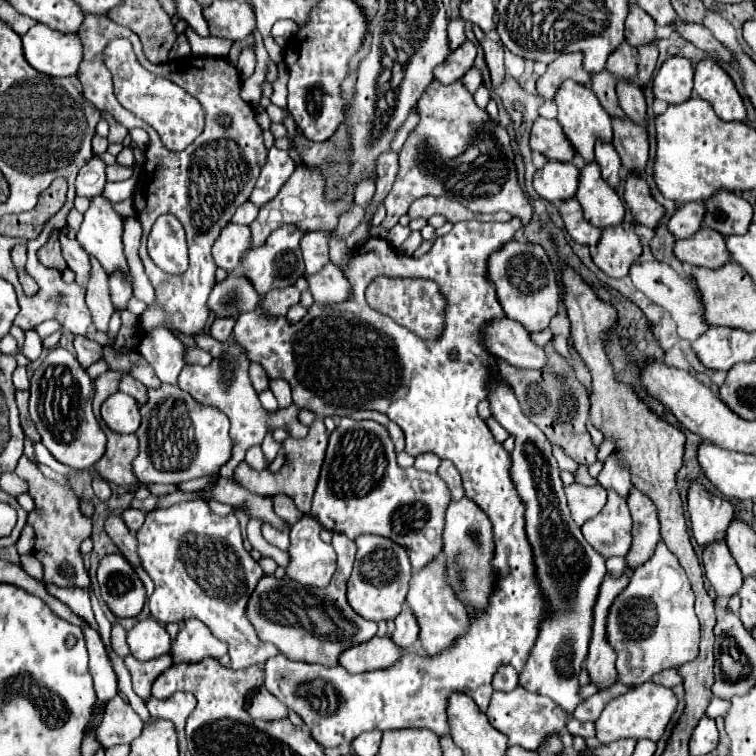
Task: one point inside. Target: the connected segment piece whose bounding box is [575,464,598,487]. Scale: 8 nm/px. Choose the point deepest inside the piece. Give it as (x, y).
(582, 477)

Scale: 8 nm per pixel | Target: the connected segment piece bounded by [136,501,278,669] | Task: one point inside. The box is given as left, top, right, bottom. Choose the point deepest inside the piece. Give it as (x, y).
(196, 559)

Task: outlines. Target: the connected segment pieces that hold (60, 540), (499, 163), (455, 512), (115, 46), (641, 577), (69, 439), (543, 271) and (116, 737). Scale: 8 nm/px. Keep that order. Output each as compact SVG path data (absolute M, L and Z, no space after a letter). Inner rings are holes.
M26 455L20 457L16 475L26 479L30 485L30 495L40 505L40 513L30 513L28 523L36 529L34 555L44 565L44 583L56 583L60 587L86 587L90 583L88 571L84 569L80 543L90 537L92 521L80 513L78 497L70 487L62 487L54 479L44 477L44 473Z
M432 81L422 93L416 111L420 121L398 153L398 173L392 191L384 199L386 219L382 221L382 227L392 229L398 219L408 213L412 201L426 195L444 195L474 213L508 211L512 217L520 217L522 225L528 225L532 207L516 179L510 137L484 109L476 107L462 81L452 85Z
M462 497L460 501L450 501L446 511L446 531L444 531L444 553L448 561L448 579L454 593L462 599L466 607L484 609L488 605L488 593L492 591L492 527L488 517L480 511L480 507L470 501L468 497Z
M128 39L112 41L103 55L104 63L112 73L116 99L122 103L122 107L132 111L142 121L146 121L160 135L166 149L182 151L202 133L204 111L200 109L200 103L194 97L188 97L188 93L184 93L184 89L180 89L172 81L148 73L137 61ZM172 109L176 109L178 115L172 115Z
M660 541L648 565L636 569L630 583L614 599L606 619L606 639L618 655L618 681L626 687L636 687L650 681L652 675L680 667L696 657L700 623L694 613L694 593L686 573L680 569L680 563L664 541Z
M56 347L34 371L30 381L30 417L42 435L44 447L56 461L72 469L92 469L106 451L106 435L92 413L94 381L90 375L70 351Z
M506 241L488 257L488 279L494 283L498 303L504 313L524 325L526 331L542 331L550 325L550 319L558 311L560 289L556 283L556 271L540 245Z
M116 695L106 705L102 723L96 729L96 739L104 749L122 743L130 745L142 733L142 727L144 723L130 707L130 703L126 703L122 697Z

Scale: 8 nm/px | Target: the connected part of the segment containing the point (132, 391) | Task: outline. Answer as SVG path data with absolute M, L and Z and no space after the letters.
M124 375L124 377L122 377L118 389L124 391L124 393L128 393L128 395L132 395L140 405L144 405L144 401L148 399L146 387L144 387L140 381L136 381L134 377L130 377L130 375Z

